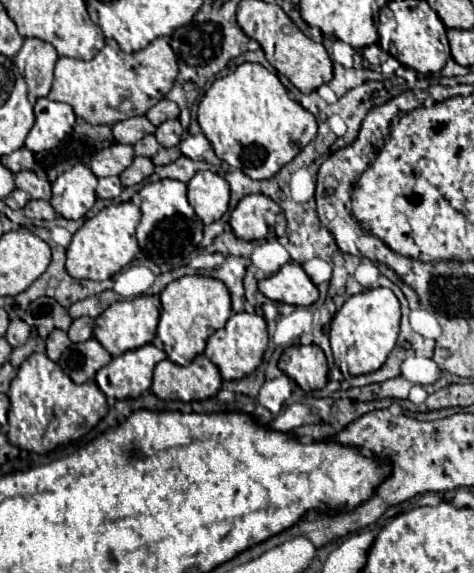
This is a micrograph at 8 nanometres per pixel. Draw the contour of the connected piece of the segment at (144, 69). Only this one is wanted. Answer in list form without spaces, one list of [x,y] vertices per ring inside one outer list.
[[[159,37],[135,53],[125,53],[113,39],[105,39],[105,47],[91,61],[59,57],[55,81],[47,97],[51,101],[69,103],[75,115],[91,125],[113,125],[129,117],[145,115],[149,107],[169,93],[175,77],[177,57],[165,39]]]

